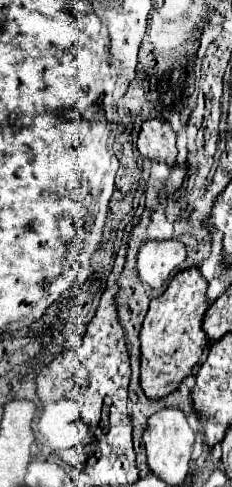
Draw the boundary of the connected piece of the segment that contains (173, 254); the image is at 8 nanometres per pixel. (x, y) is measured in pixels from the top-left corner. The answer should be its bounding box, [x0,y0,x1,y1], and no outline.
[137,240,185,288]

